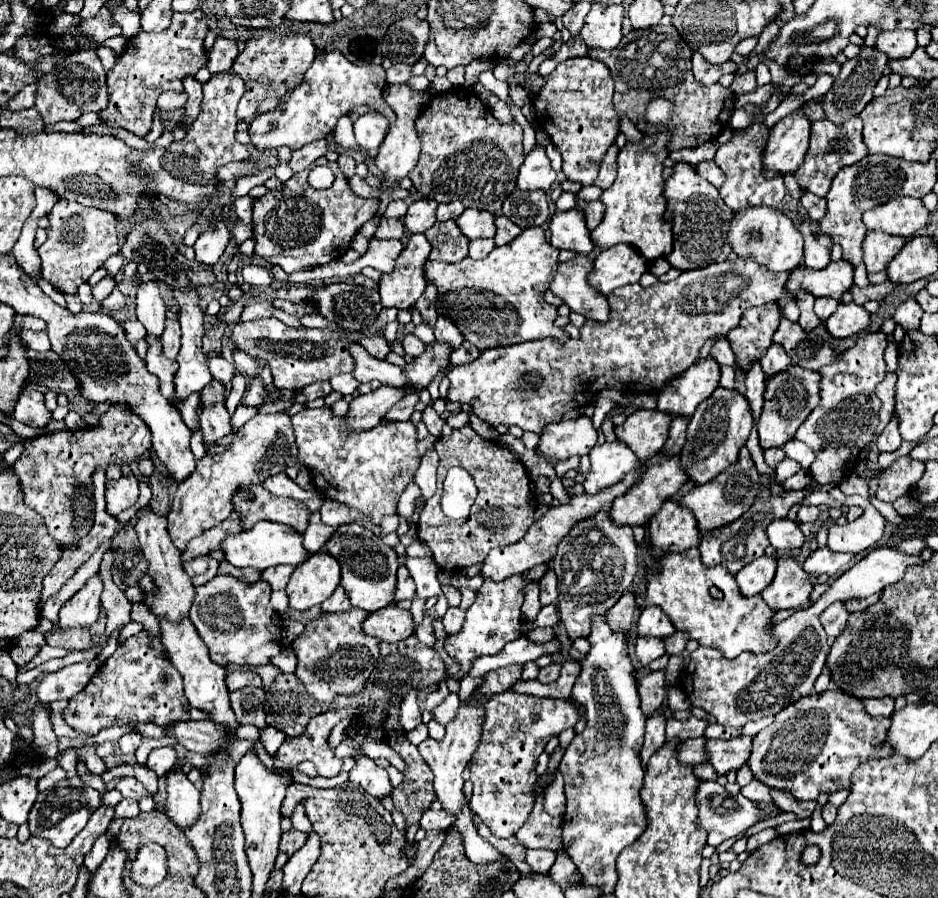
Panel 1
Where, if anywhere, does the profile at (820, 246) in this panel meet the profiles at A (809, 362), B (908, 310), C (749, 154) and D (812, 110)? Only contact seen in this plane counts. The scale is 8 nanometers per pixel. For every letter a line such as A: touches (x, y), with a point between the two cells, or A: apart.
A: apart
B: apart
C: apart
D: apart

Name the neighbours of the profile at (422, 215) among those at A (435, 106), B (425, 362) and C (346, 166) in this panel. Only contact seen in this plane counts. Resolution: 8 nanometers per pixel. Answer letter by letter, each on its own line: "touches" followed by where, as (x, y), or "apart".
A: touches (431, 198)
B: apart
C: apart

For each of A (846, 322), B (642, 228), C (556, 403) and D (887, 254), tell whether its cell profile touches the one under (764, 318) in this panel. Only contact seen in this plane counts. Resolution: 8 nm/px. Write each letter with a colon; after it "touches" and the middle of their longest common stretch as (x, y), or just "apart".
A: apart
B: apart
C: touches (745, 311)
D: apart

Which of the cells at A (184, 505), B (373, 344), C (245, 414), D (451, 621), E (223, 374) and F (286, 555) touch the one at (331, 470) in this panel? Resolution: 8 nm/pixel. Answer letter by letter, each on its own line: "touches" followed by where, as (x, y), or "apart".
A: touches (295, 439)
B: apart
C: apart
D: apart
E: apart
F: apart

